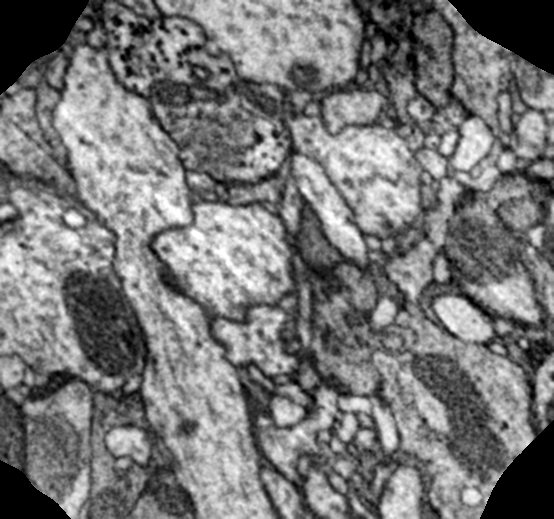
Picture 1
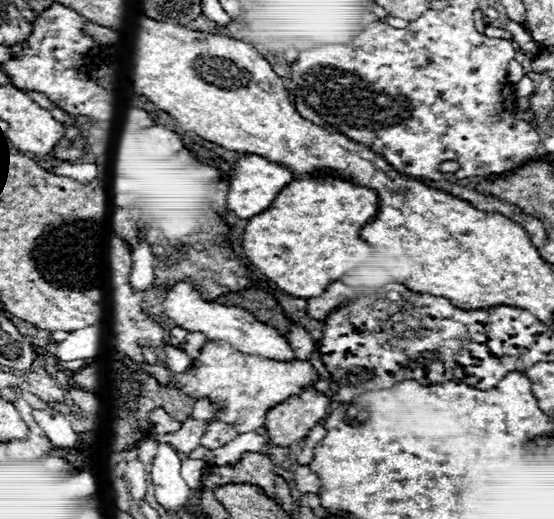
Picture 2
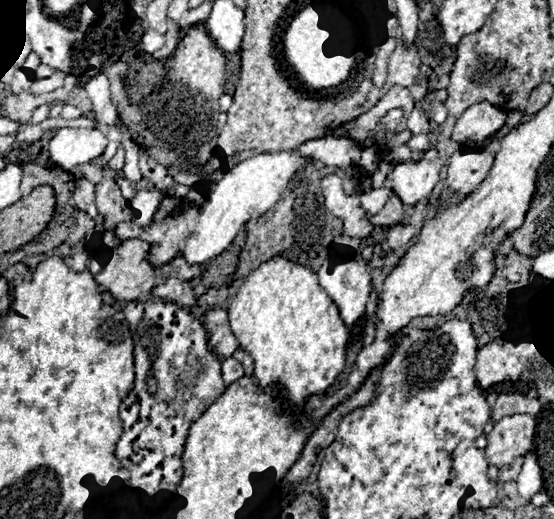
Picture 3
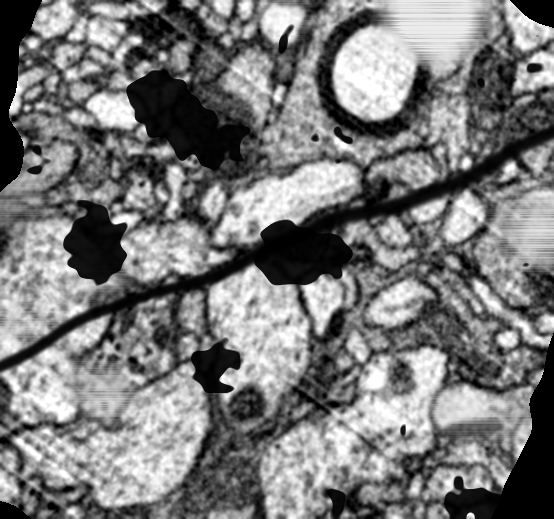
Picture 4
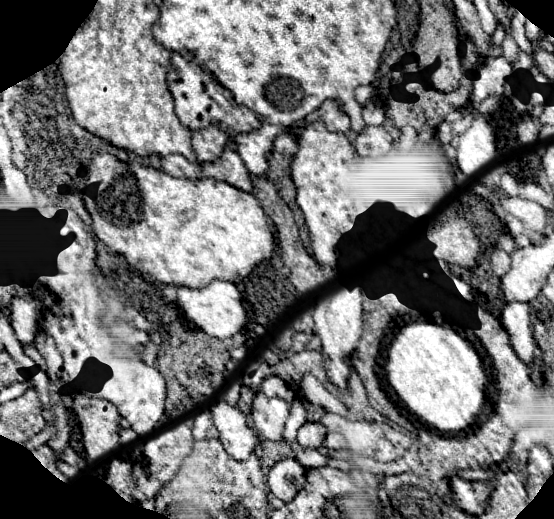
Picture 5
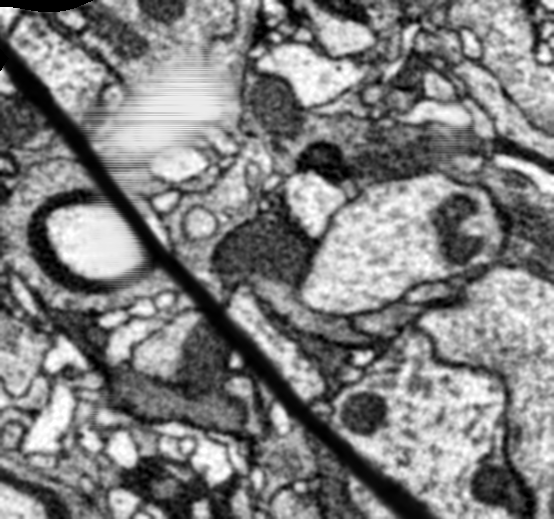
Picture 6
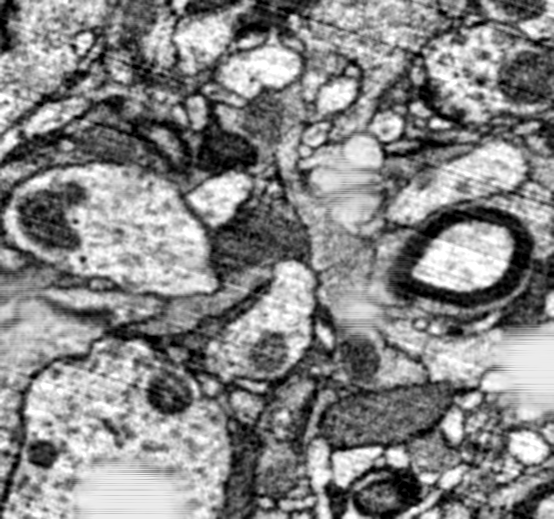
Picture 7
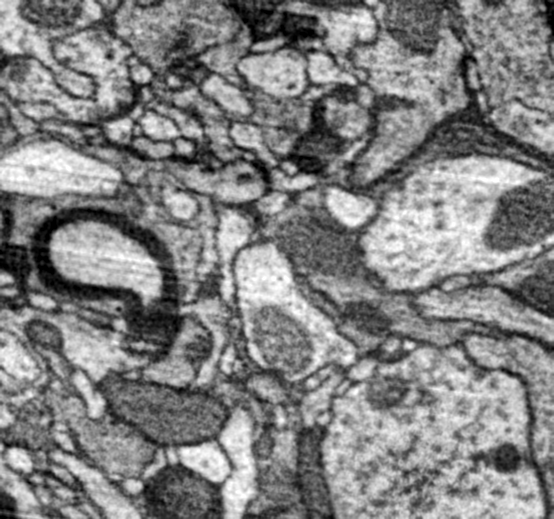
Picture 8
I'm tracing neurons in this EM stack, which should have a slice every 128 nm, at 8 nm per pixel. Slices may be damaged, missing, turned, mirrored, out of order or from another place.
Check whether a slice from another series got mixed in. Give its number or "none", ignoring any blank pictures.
none

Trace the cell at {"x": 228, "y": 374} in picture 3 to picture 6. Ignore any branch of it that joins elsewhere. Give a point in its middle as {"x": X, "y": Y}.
{"x": 411, "y": 476}

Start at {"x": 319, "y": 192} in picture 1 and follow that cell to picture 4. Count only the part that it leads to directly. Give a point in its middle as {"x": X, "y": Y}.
{"x": 270, "y": 206}

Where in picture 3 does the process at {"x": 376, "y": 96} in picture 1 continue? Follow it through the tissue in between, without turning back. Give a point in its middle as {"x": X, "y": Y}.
{"x": 124, "y": 271}

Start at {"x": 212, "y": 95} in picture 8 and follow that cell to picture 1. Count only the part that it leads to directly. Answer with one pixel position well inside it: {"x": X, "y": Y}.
{"x": 285, "y": 495}

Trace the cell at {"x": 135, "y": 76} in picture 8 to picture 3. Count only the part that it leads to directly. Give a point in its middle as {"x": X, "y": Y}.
{"x": 473, "y": 127}

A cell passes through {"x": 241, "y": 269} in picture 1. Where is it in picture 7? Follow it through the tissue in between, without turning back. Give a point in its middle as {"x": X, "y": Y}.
{"x": 104, "y": 221}

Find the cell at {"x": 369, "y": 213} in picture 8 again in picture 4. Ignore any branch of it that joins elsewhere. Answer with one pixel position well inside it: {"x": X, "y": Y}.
{"x": 322, "y": 295}

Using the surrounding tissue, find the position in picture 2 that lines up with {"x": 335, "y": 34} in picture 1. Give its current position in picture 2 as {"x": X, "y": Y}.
{"x": 357, "y": 471}

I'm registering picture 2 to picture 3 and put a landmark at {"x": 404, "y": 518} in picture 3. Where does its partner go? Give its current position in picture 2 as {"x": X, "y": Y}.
{"x": 500, "y": 89}

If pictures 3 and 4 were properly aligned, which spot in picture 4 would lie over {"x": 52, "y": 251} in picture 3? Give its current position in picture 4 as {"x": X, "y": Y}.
{"x": 66, "y": 207}

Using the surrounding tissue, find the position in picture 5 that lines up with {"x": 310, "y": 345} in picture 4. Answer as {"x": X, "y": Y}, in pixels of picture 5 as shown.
{"x": 177, "y": 291}

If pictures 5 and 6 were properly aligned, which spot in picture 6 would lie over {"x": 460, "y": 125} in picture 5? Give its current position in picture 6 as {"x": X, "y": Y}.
{"x": 241, "y": 471}

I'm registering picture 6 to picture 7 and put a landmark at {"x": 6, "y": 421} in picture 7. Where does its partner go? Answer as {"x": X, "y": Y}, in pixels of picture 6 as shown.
{"x": 521, "y": 445}

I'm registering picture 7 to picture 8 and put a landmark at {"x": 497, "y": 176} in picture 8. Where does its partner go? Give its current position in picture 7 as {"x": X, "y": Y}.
{"x": 56, "y": 176}

